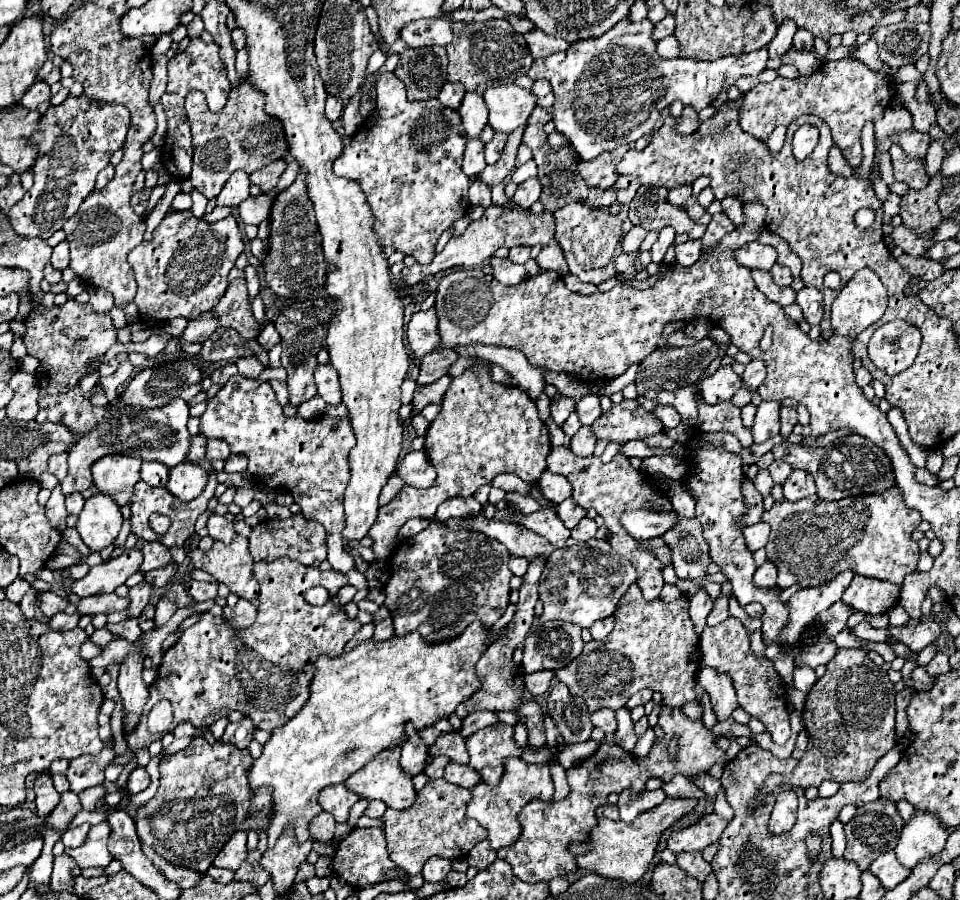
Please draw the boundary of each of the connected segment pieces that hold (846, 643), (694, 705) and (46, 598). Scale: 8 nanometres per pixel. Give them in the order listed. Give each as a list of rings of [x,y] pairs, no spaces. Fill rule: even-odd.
[[[844,629],[844,631],[838,633],[838,635],[834,635],[834,643],[840,645],[840,647],[856,647],[856,649],[864,647],[864,641],[858,639],[858,637],[854,637],[848,629]]]
[[[692,701],[692,703],[684,705],[682,711],[684,711],[684,715],[686,715],[688,719],[692,719],[692,721],[702,721],[702,715],[704,715],[704,707],[702,707],[702,703]]]
[[[46,591],[46,593],[40,593],[40,595],[38,595],[38,607],[40,607],[42,613],[50,619],[50,617],[54,617],[56,613],[62,613],[62,611],[68,607],[68,601],[62,599],[62,597],[58,597],[58,595],[52,593],[52,591]]]

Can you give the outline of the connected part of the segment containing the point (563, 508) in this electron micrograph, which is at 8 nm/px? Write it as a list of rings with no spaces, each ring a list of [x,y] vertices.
[[[566,499],[558,505],[558,515],[568,529],[574,529],[582,517],[586,517],[586,509],[576,505],[572,499]]]

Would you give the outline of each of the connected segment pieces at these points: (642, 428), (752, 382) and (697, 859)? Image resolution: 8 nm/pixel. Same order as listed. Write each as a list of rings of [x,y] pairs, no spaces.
[[[624,399],[622,403],[612,405],[608,413],[602,413],[600,419],[592,423],[592,431],[598,439],[610,439],[618,445],[634,439],[642,441],[650,435],[660,433],[662,429],[662,421],[644,411],[636,399]]]
[[[754,359],[752,363],[746,365],[746,371],[744,371],[744,375],[742,375],[742,381],[744,381],[744,385],[746,385],[748,389],[754,391],[754,389],[758,389],[758,387],[762,385],[764,375],[766,375],[766,365],[764,365],[764,361]]]
[[[696,851],[696,853],[680,853],[676,855],[678,857],[678,865],[690,875],[690,877],[696,877],[698,881],[704,881],[710,873],[712,873],[712,867],[710,863],[706,863],[702,859],[702,853]]]

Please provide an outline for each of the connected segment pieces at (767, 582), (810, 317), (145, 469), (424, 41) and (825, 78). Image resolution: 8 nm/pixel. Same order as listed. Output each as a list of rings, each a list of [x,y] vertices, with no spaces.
[[[766,559],[764,565],[760,565],[760,567],[756,569],[756,573],[754,573],[754,583],[756,583],[758,587],[774,587],[774,585],[776,585],[776,577],[778,577],[776,565],[774,565],[770,559]]]
[[[804,287],[802,291],[796,293],[796,303],[800,305],[802,313],[804,313],[804,319],[810,323],[810,325],[818,325],[822,321],[822,307],[824,307],[824,301],[822,301],[822,293],[814,287]]]
[[[142,463],[140,477],[152,487],[164,487],[168,481],[168,467],[164,463]]]
[[[434,17],[434,19],[410,21],[400,31],[400,39],[406,41],[410,47],[432,47],[432,45],[446,47],[454,39],[452,19]]]
[[[854,59],[830,61],[830,63],[820,65],[820,69],[816,73],[812,73],[810,77],[800,77],[796,81],[786,79],[786,77],[776,77],[772,83],[760,83],[752,91],[748,91],[744,95],[744,103],[740,105],[740,129],[744,129],[744,133],[750,133],[760,141],[766,141],[766,133],[772,133],[778,125],[788,127],[790,121],[798,119],[802,115],[816,115],[824,123],[828,123],[828,127],[832,131],[832,139],[842,149],[846,161],[852,167],[858,167],[862,161],[860,131],[868,119],[876,121],[884,115],[884,109],[890,105],[892,97],[894,97],[894,91],[890,87],[890,83],[882,75],[872,73],[872,69],[868,69],[862,61],[854,61]]]

